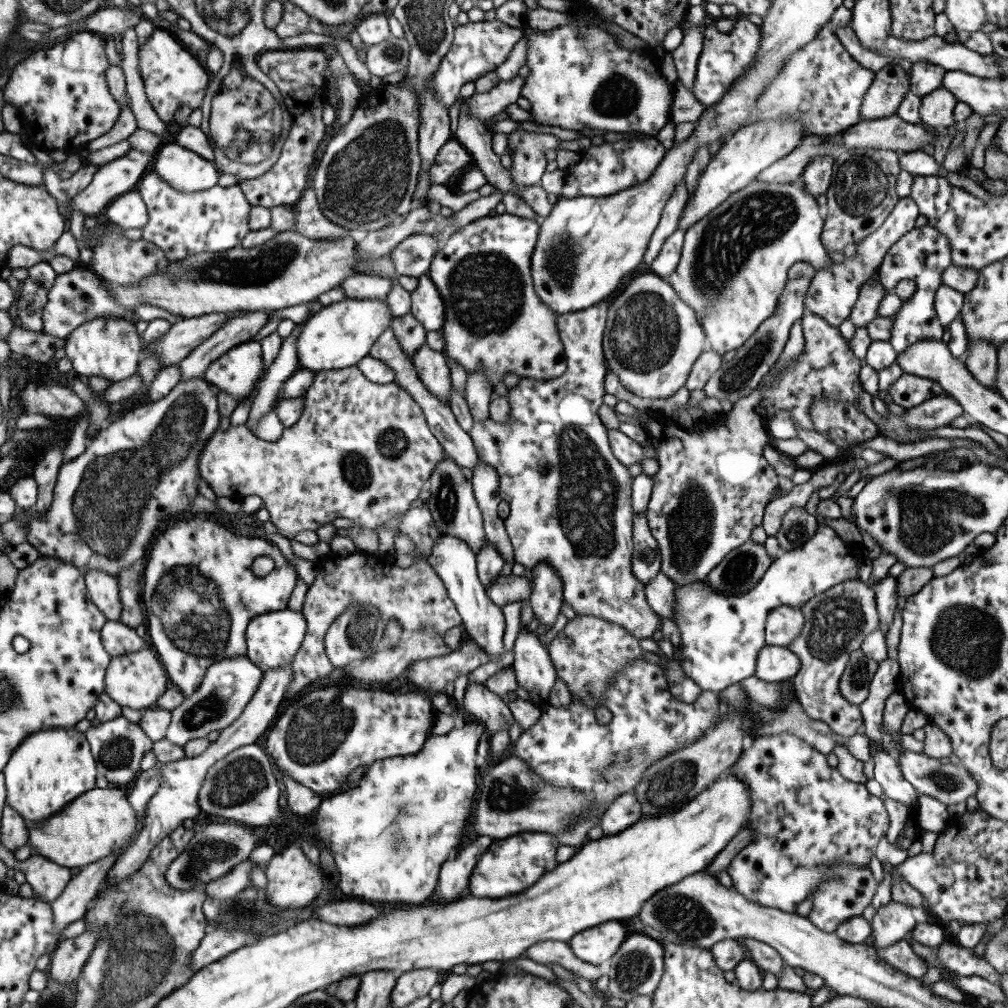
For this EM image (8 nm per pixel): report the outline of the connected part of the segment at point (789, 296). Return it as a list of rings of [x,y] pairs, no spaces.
[[[799,261],[793,263],[786,274],[786,281],[778,296],[778,301],[775,311],[769,318],[767,318],[758,328],[753,336],[751,336],[738,350],[733,359],[720,370],[715,370],[713,375],[704,379],[700,383],[700,389],[705,394],[705,398],[713,400],[729,400],[734,403],[737,399],[751,394],[755,388],[760,384],[761,378],[767,374],[768,370],[778,360],[783,348],[788,340],[789,330],[791,326],[800,321],[804,314],[804,296],[808,284],[811,282],[815,269],[808,263]]]

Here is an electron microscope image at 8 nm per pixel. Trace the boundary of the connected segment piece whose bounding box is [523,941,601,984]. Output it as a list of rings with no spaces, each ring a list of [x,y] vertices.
[[[540,941],[529,946],[523,954],[533,960],[533,962],[539,962],[539,964],[551,965],[559,964],[561,968],[569,970],[573,975],[581,976],[585,980],[589,980],[592,984],[601,972],[599,968],[594,964],[582,961],[579,957],[576,957],[567,943],[561,941]]]

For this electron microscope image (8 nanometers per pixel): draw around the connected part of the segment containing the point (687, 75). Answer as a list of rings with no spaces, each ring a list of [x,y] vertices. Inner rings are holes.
[[[685,21],[686,30],[682,31],[681,43],[672,50],[671,60],[673,61],[677,80],[692,92],[692,84],[696,73],[697,59],[702,49],[703,26],[695,25]]]

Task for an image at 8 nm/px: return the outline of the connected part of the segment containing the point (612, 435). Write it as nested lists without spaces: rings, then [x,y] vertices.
[[[606,429],[612,456],[625,467],[638,464],[644,458],[655,460],[657,453],[649,444],[637,444],[631,438],[621,433],[619,429]]]

